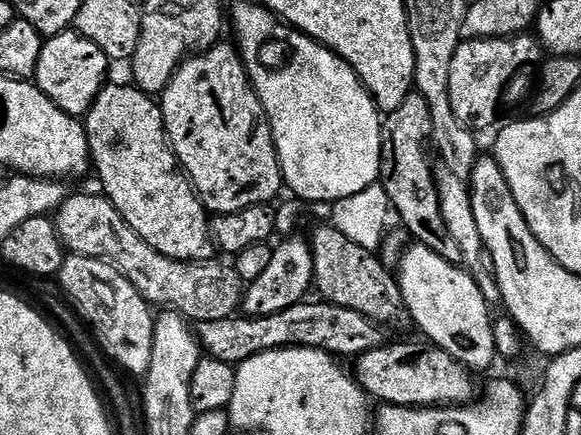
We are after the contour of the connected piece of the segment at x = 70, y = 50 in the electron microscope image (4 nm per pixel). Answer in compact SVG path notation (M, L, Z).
M70 28L42 41L35 85L63 112L72 118L81 118L91 108L95 96L107 85L108 78L105 77L108 76L109 69L111 63L103 48L99 48L99 44L91 44L87 36Z

